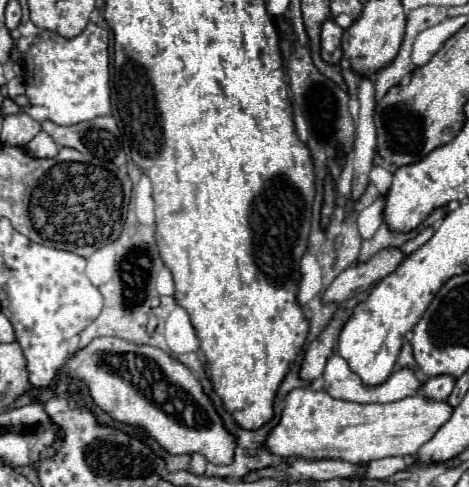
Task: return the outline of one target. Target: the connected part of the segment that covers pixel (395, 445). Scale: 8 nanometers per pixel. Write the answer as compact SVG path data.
M298 387L286 395L280 423L268 433L264 445L276 457L340 459L356 465L392 455L416 455L450 415L452 407L446 401L422 399L418 393L394 403L360 405L338 401L326 391Z

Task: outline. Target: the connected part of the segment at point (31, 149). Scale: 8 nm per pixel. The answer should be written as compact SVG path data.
M40 131L28 145L26 145L26 153L32 157L54 157L58 153L58 145L52 141L50 135L46 135L44 131Z

